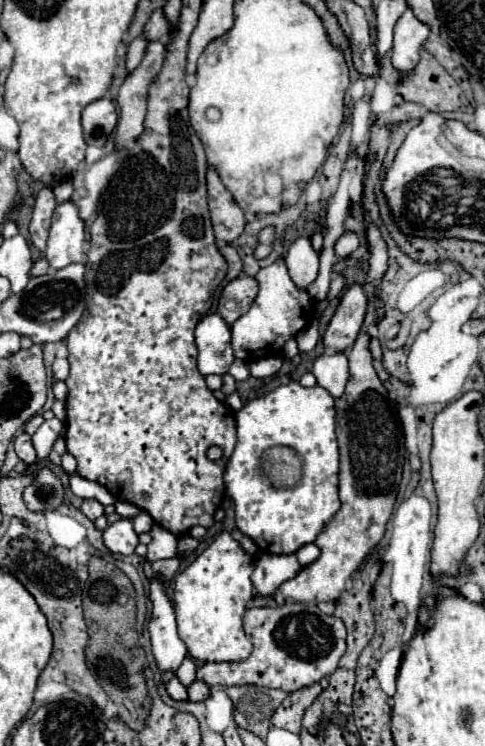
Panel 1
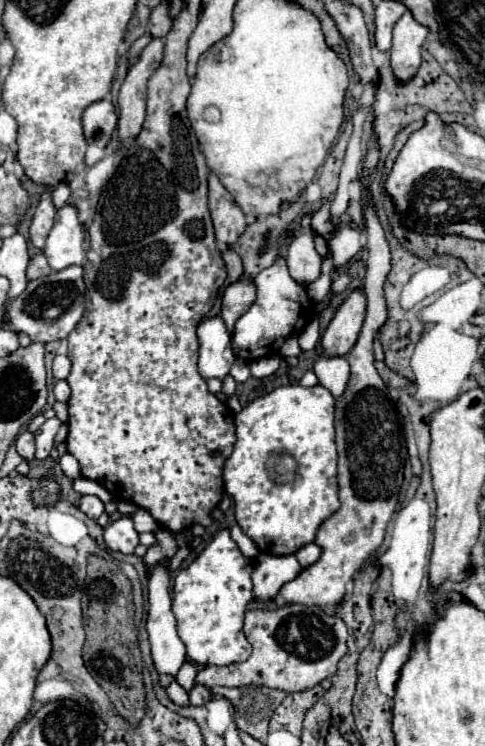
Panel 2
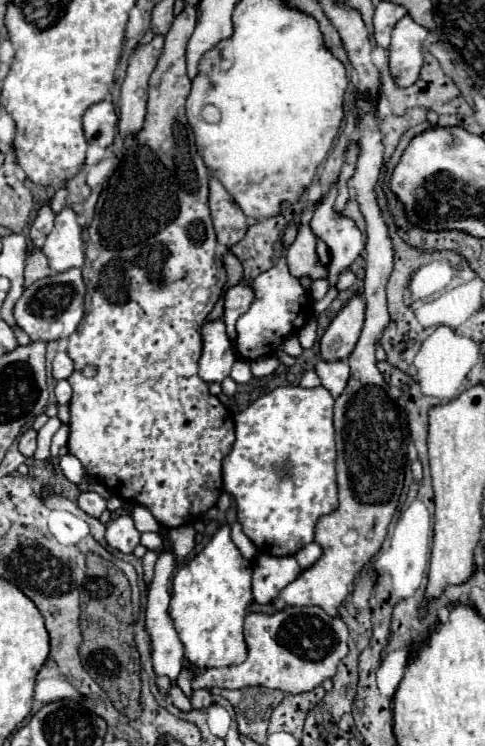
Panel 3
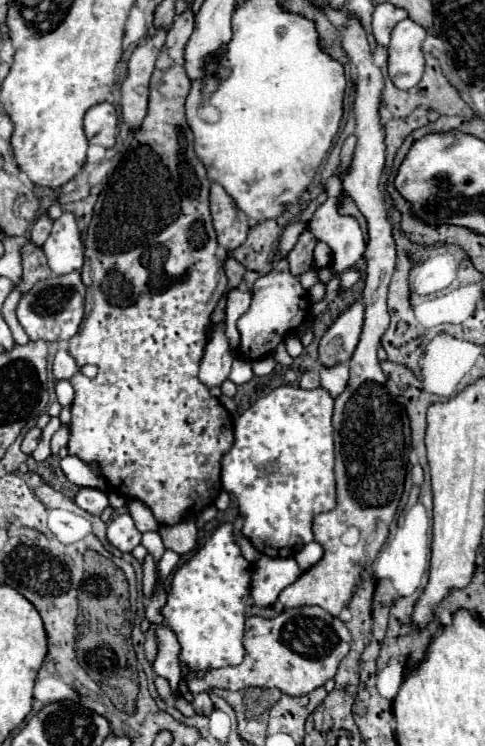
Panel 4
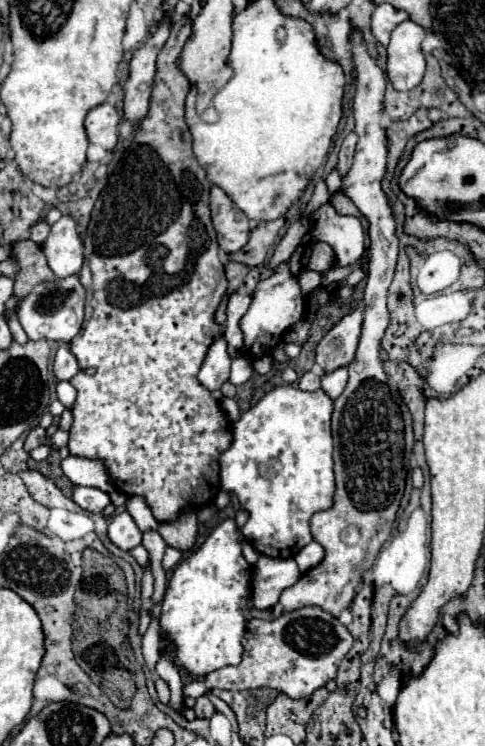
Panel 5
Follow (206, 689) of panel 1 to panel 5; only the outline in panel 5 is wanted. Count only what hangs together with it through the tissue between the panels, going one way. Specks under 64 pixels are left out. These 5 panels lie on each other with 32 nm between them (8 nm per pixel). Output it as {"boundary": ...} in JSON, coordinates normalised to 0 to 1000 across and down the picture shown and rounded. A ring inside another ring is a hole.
{"boundary":[[[425,930],[404,936],[400,954],[404,954],[404,960],[408,960],[408,962],[433,962],[433,960],[441,957],[441,946],[437,946],[437,941],[429,938],[429,933],[425,933]]]}

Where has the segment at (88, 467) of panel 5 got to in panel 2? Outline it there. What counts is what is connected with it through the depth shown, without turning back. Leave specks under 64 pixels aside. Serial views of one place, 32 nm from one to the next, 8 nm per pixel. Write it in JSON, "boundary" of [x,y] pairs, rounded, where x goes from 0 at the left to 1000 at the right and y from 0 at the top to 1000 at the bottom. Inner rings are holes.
{"boundary":[[[132,609],[124,614],[124,625],[132,630],[132,635],[140,641],[161,641],[165,638],[165,625],[161,625],[161,617],[148,611],[148,609]]]}

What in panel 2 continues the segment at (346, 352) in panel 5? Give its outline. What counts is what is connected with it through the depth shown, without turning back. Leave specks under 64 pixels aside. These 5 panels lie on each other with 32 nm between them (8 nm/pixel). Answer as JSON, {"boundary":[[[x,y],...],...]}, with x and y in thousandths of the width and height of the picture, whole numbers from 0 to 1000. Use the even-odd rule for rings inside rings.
{"boundary":[[[742,386],[722,389],[664,450],[672,477],[709,477],[734,461],[755,421],[755,397]]]}

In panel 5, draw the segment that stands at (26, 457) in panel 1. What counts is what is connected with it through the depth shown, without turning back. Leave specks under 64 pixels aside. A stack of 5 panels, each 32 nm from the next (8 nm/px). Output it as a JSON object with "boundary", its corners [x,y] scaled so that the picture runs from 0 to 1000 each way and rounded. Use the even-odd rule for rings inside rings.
{"boundary":[[[74,571],[70,576],[62,576],[62,582],[58,582],[54,592],[49,592],[54,606],[66,606],[66,603],[70,603],[74,598],[82,598],[91,590],[95,590],[95,576],[82,574],[82,571]]]}

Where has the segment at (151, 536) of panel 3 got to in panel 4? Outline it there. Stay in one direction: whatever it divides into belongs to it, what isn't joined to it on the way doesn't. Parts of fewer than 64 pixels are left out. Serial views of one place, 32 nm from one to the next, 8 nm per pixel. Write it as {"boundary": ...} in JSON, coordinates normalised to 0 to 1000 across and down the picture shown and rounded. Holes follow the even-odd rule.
{"boundary":[[[297,713],[297,716],[293,716],[293,732],[318,745],[322,753],[330,751],[330,745],[334,745],[338,737],[342,737],[326,713]]]}

